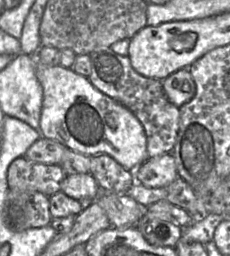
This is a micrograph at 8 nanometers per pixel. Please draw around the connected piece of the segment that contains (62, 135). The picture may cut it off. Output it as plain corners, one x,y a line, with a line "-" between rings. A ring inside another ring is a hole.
37,61
35,73
43,88
41,136
87,156
109,155
130,171
148,159
145,131
129,109
97,90
88,78
71,68

